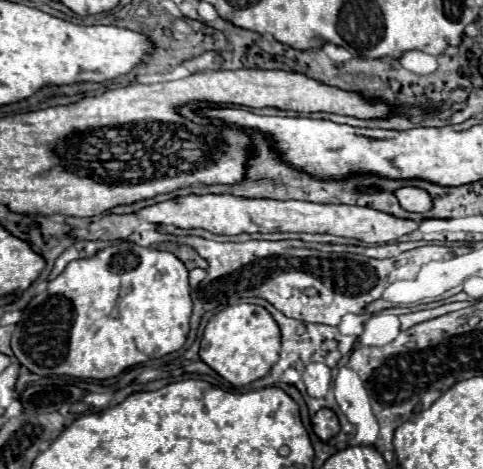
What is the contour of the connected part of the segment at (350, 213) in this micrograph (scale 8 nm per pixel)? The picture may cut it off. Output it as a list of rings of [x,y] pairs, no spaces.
[[[187,195],[169,199],[141,209],[135,215],[103,215],[89,227],[75,229],[71,237],[77,239],[101,239],[117,241],[127,239],[139,223],[175,225],[181,229],[207,229],[215,235],[239,235],[239,233],[271,233],[271,231],[303,231],[303,233],[329,233],[339,237],[353,237],[365,243],[389,243],[419,227],[421,221],[399,219],[391,213],[383,213],[371,207],[359,205],[317,205],[303,201],[275,201],[275,199],[239,199],[233,195]]]

